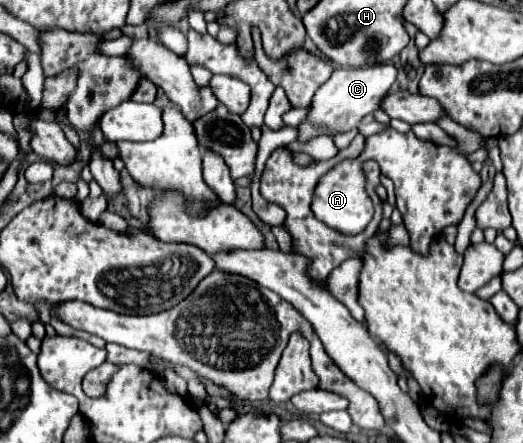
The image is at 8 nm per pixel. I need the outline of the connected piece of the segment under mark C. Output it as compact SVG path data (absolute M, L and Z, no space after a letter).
M386 62L366 68L336 68L330 80L316 92L308 120L298 126L300 130L298 140L304 142L316 138L326 130L346 132L350 128L356 128L366 114L372 114L380 106L382 98L388 94L394 80L396 80L396 68Z

